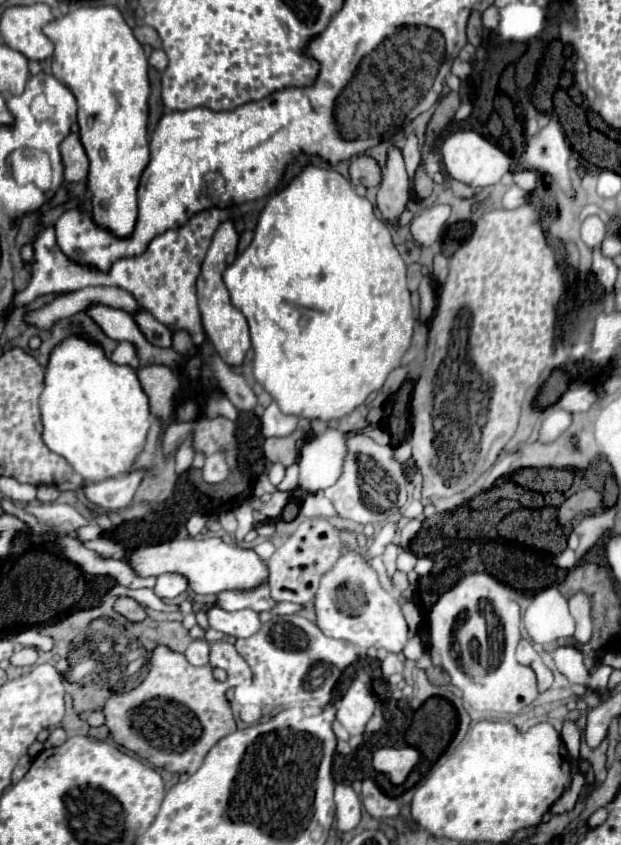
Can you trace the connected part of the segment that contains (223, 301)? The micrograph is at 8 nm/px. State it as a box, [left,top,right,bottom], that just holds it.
[197,221,251,367]

